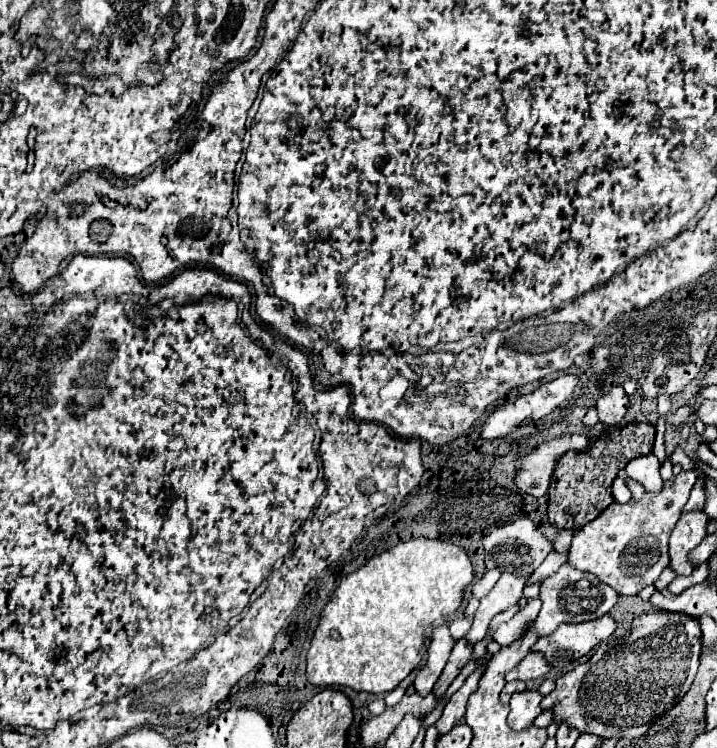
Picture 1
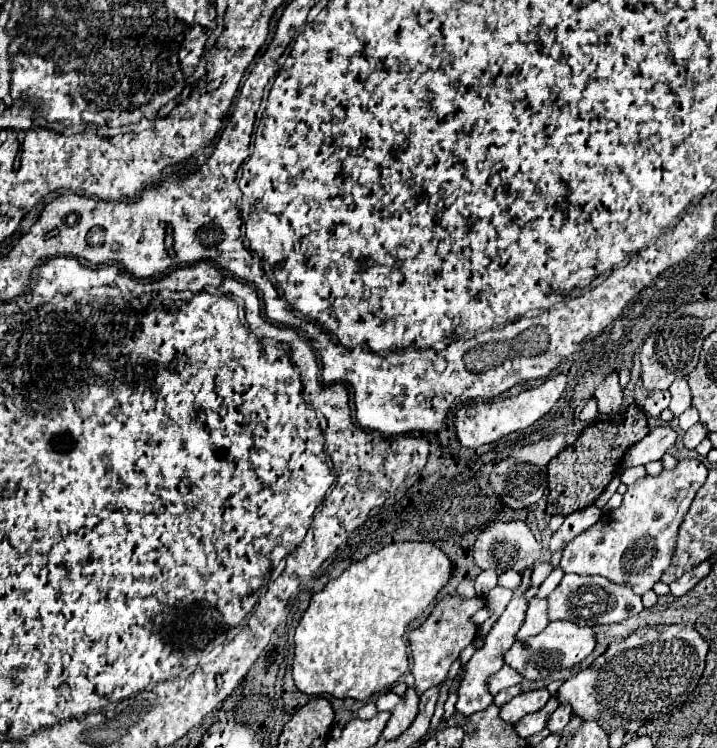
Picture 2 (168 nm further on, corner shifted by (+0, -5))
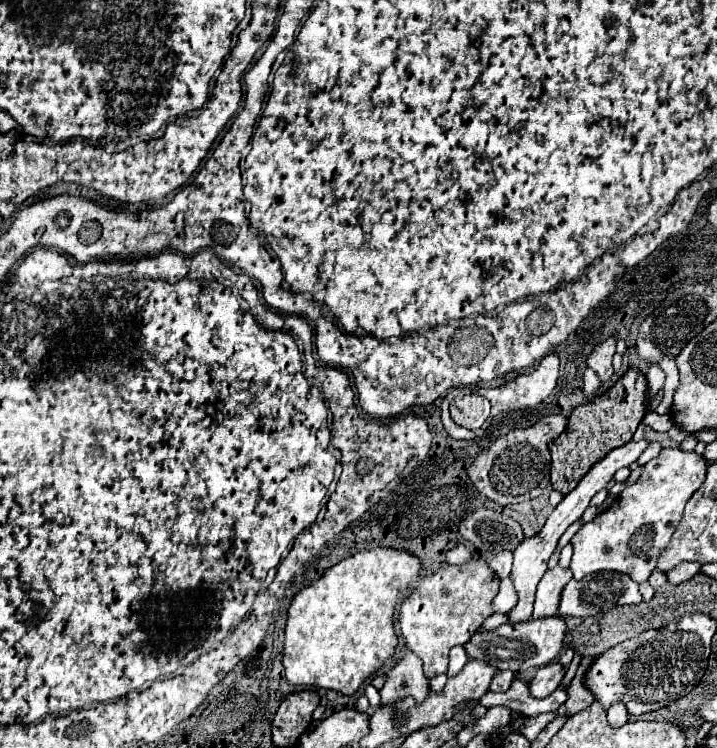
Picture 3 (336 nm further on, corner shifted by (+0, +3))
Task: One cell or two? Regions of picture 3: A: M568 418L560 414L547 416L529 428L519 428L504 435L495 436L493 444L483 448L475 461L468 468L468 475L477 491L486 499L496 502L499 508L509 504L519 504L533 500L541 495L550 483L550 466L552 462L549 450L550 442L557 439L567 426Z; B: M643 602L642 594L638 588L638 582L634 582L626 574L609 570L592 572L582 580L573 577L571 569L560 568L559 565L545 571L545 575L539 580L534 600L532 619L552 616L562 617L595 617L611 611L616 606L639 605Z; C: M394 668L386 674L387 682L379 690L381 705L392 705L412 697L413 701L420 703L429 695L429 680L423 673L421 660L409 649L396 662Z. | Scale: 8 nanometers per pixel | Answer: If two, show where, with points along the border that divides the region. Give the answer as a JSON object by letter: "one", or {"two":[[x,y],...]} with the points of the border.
{"A":"one","B":{"two":[[572,576],[560,591],[557,606],[558,614]]},"C":"one"}

